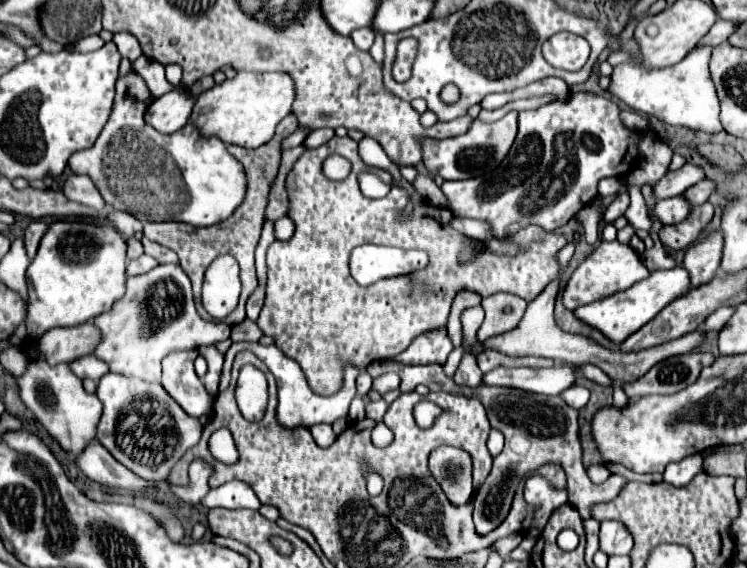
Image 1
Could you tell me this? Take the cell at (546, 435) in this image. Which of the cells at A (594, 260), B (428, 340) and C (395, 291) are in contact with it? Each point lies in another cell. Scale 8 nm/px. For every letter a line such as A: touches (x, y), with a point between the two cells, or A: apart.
A: apart
B: touches (400, 361)
C: touches (377, 361)

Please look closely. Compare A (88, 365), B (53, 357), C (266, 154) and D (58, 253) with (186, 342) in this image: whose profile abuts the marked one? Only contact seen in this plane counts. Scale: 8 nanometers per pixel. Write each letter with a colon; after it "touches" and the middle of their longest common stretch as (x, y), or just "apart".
A: touches (102, 360)
B: touches (100, 334)
C: touches (192, 292)
D: touches (113, 302)

